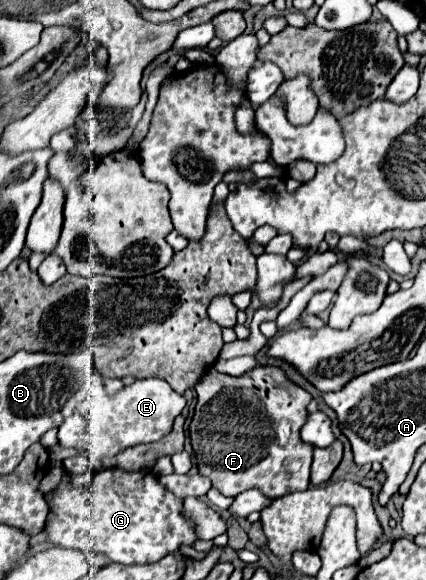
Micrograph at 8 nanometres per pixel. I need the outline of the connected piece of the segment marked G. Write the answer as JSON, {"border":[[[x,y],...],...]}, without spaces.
{"border":[[[100,470],[86,490],[82,490],[82,480],[78,476],[66,474],[50,506],[56,516],[54,520],[48,520],[44,528],[48,532],[48,542],[62,548],[78,548],[84,554],[102,552],[112,562],[120,564],[152,564],[166,554],[176,552],[180,544],[190,546],[196,540],[192,524],[180,514],[182,500],[160,486],[156,474],[150,470]]]}

